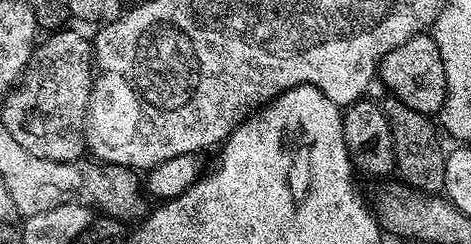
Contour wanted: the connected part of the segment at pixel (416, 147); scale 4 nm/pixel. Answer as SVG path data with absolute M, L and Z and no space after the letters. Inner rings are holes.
M387 95L385 99L381 101L381 105L392 126L397 175L402 175L399 177L416 190L441 193L445 186L445 162L448 152L446 148L442 149L443 137L440 135L439 125L420 110L412 110L412 106L404 106L400 98Z

